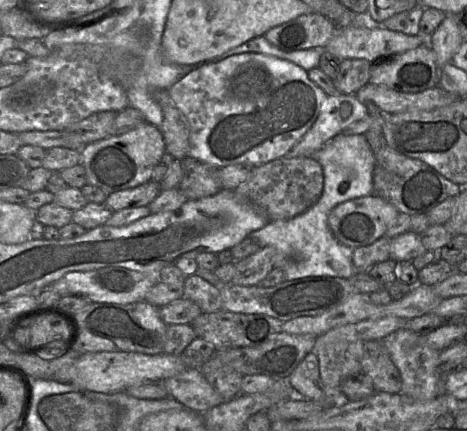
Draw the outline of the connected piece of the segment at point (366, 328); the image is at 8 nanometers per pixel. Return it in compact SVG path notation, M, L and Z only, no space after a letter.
M398 317L364 320L337 327L318 336L311 353L318 360L320 378L323 384L331 388L339 388L345 378L362 373L361 361L364 343L372 340L383 340L389 334L405 328L407 320Z

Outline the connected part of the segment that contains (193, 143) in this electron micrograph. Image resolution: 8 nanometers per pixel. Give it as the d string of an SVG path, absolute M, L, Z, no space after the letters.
M253 52L232 55L218 62L205 64L191 71L169 88L169 95L176 108L185 116L189 123L190 144L188 157L215 167L226 167L235 164L261 166L275 159L285 157L312 127L327 96L320 87L309 79L308 71L300 66L285 59Z

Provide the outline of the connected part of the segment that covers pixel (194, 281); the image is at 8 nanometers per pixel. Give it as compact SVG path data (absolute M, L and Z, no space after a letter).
M197 274L186 277L183 298L197 304L203 313L214 313L222 308L220 289Z

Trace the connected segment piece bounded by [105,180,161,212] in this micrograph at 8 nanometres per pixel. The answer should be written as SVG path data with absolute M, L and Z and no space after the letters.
M150 180L134 188L110 193L105 204L114 212L130 207L148 206L160 192L160 184Z

